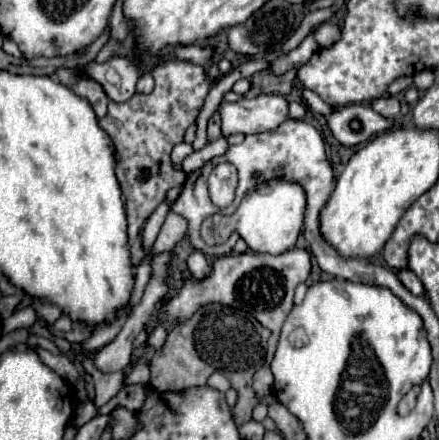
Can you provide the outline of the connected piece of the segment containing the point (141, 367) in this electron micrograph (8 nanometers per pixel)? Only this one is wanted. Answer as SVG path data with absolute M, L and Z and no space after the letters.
M141 358L141 360L135 364L135 368L131 370L131 374L129 374L127 380L125 380L125 384L137 384L137 382L143 382L143 384L149 382L149 366L147 366L145 358Z

